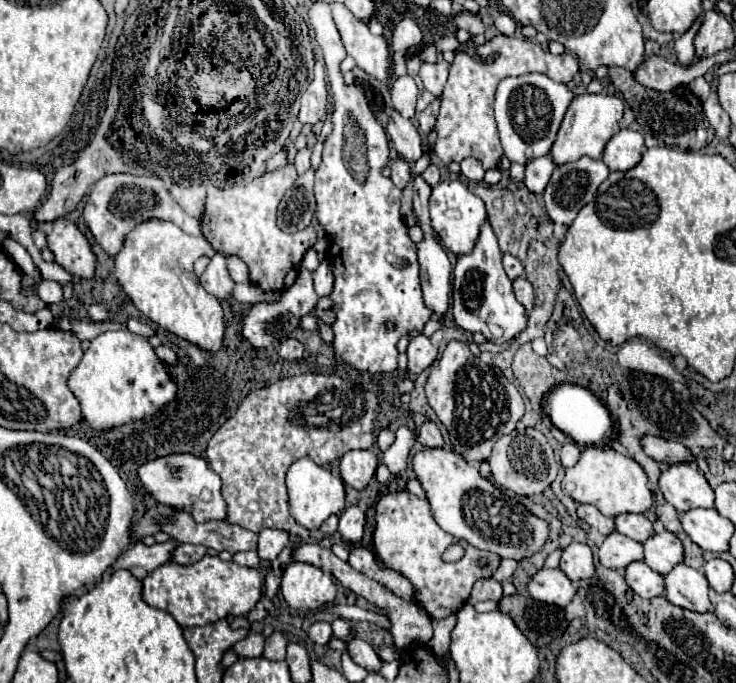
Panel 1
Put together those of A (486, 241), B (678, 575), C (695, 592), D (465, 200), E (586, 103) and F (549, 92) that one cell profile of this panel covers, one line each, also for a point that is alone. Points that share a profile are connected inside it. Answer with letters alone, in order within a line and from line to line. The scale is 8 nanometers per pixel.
A
B C
D
E
F

